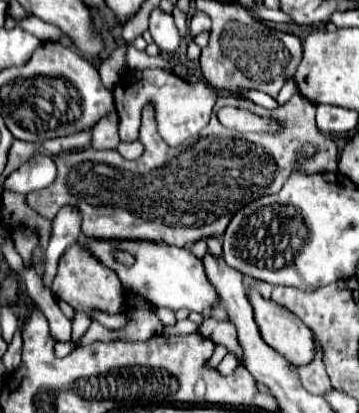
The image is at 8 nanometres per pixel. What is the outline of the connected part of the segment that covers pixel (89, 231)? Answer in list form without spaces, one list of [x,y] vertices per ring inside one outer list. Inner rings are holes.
[[[295,94],[285,106],[279,106],[275,110],[263,110],[263,114],[283,122],[283,130],[279,134],[259,134],[259,142],[249,142],[235,130],[227,130],[225,126],[221,126],[217,116],[213,114],[211,122],[201,130],[201,134],[197,134],[197,138],[187,140],[177,148],[171,148],[157,134],[155,108],[153,104],[147,104],[143,108],[143,122],[139,128],[139,142],[145,146],[145,152],[137,160],[125,160],[115,150],[95,148],[57,154],[53,156],[53,162],[57,166],[55,182],[43,190],[27,194],[27,206],[43,218],[53,220],[61,206],[73,204],[83,214],[83,234],[103,240],[135,238],[161,240],[173,246],[191,246],[193,242],[205,240],[209,236],[223,236],[235,212],[239,212],[251,200],[281,190],[281,186],[289,178],[289,172],[293,170],[293,158],[297,156],[297,148],[305,144],[315,144],[317,154],[313,156],[313,170],[337,170],[337,146],[331,138],[327,138],[327,134],[323,134],[315,126],[315,106],[309,104],[309,100],[301,98],[301,94]]]

